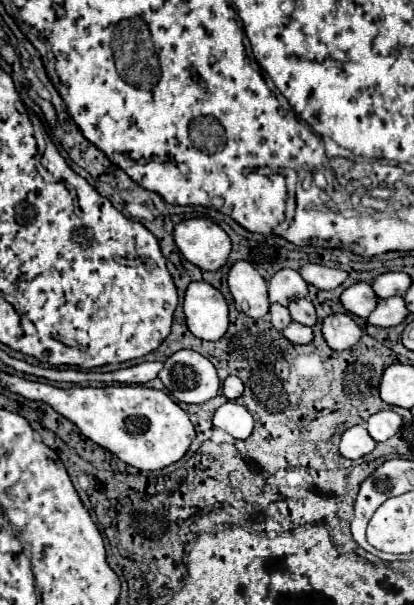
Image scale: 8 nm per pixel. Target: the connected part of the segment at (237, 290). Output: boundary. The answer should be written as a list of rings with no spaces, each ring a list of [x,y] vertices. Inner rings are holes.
[[[240,260],[230,268],[228,286],[234,296],[236,310],[250,318],[264,318],[270,310],[266,280],[254,270],[252,264]]]

